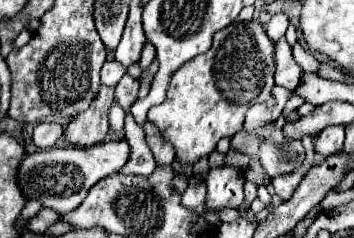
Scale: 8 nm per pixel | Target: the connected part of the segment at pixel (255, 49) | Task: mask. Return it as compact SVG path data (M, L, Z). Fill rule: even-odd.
M235 22L213 36L213 46L203 56L189 60L179 68L179 72L175 72L175 76L171 76L167 98L161 104L149 108L147 120L155 124L163 134L163 138L175 148L175 160L193 166L199 158L209 156L215 150L217 140L225 136L231 138L235 132L243 128L245 112L253 104L267 102L269 106L273 106L271 98L273 74L275 74L273 56L275 56L275 44L269 40L265 28L259 22Z

